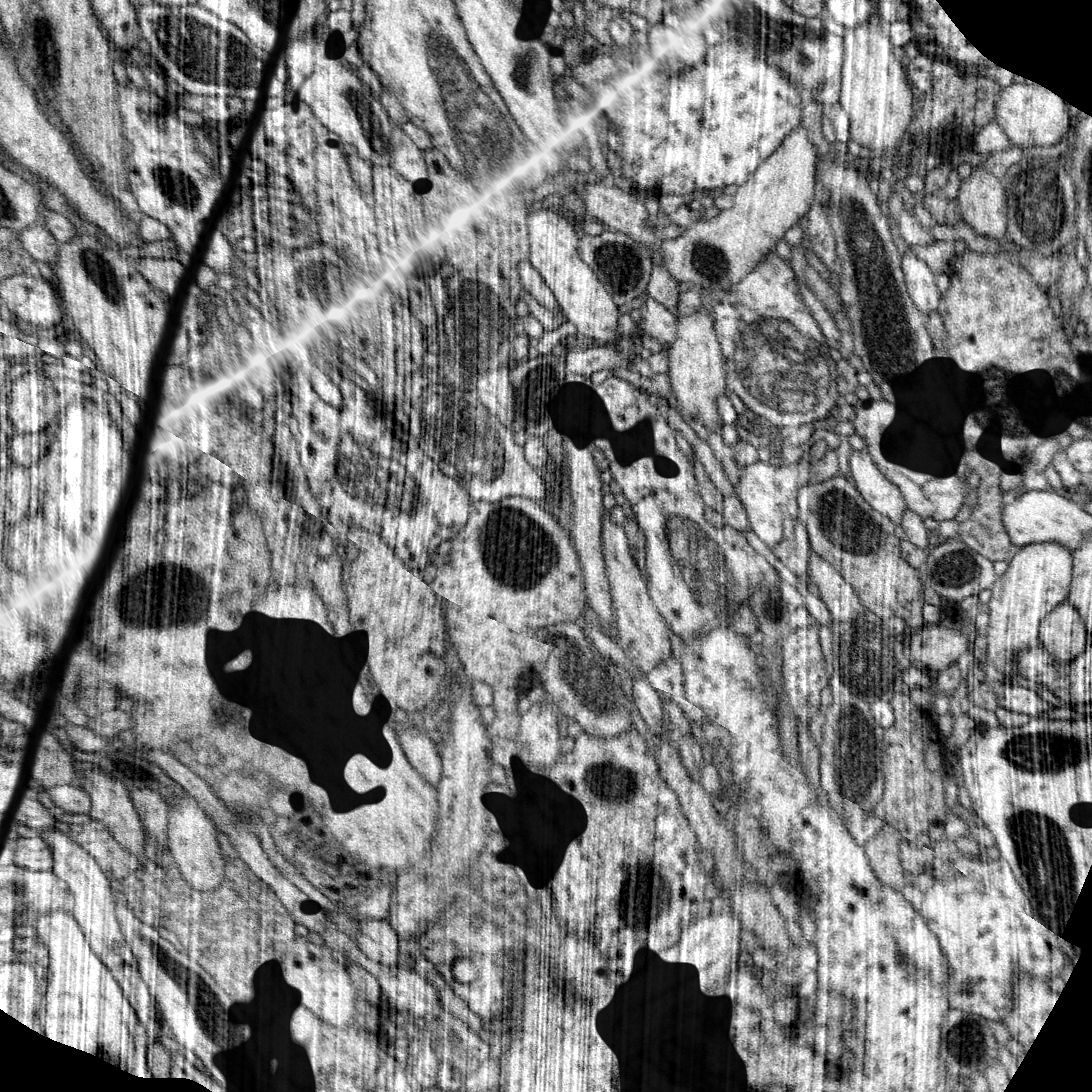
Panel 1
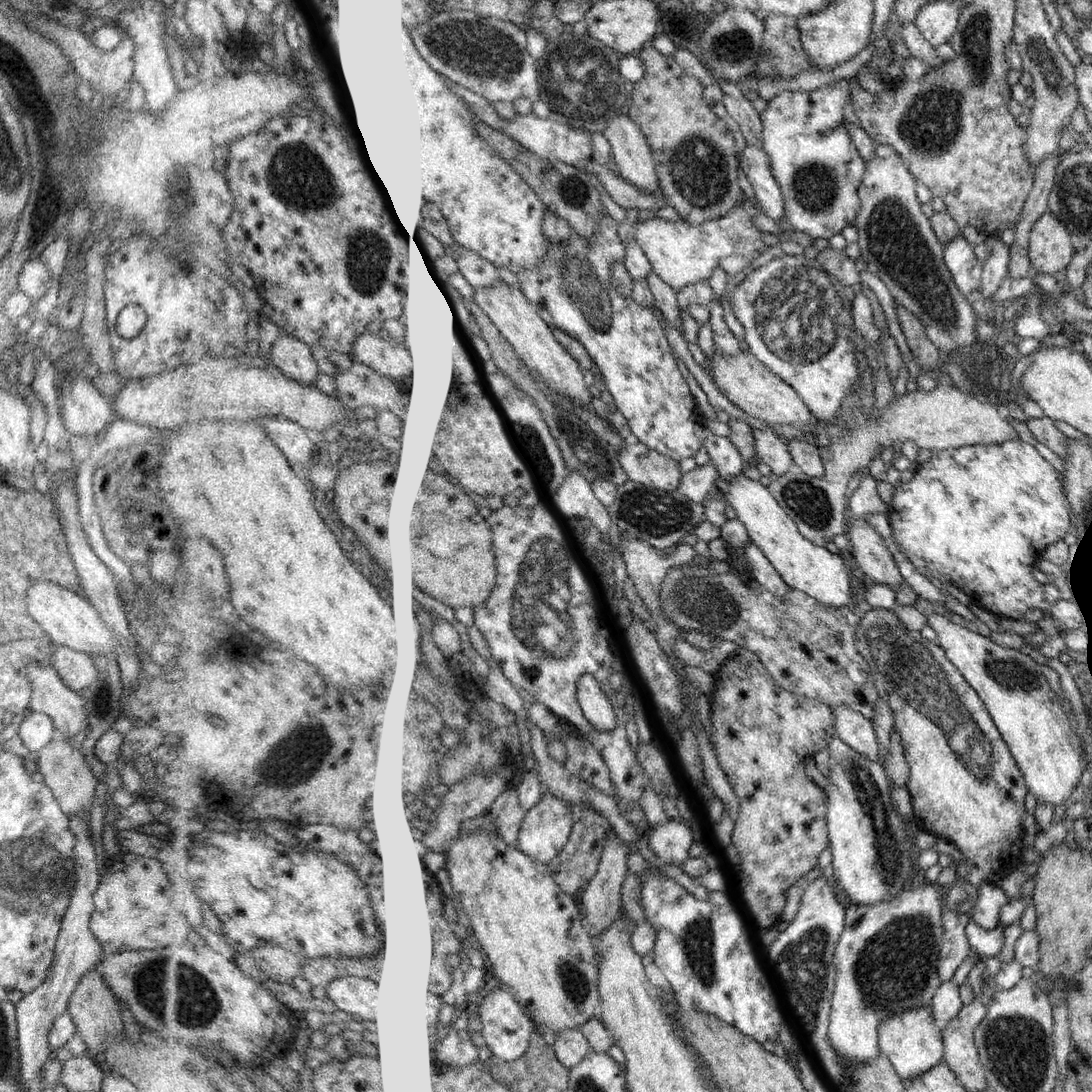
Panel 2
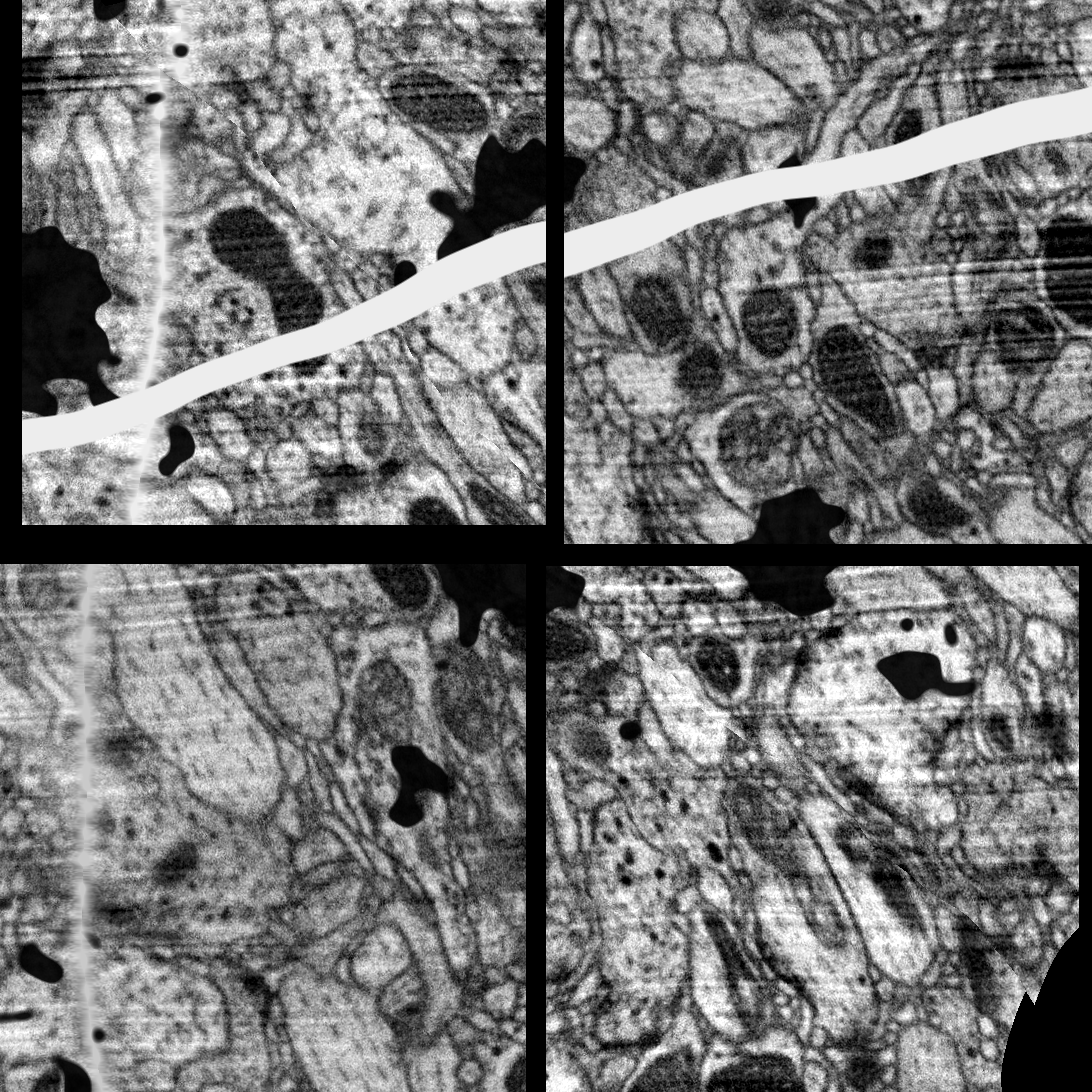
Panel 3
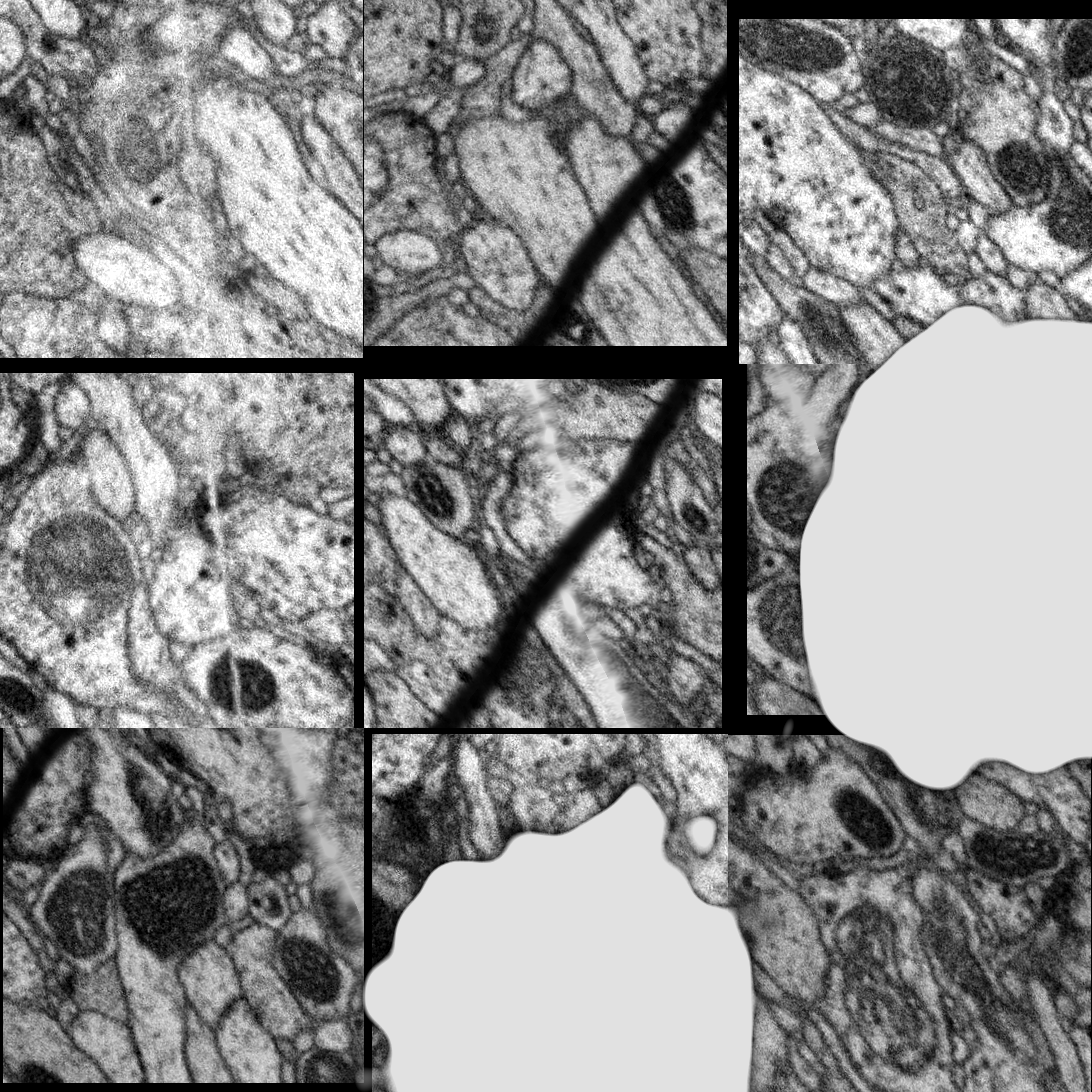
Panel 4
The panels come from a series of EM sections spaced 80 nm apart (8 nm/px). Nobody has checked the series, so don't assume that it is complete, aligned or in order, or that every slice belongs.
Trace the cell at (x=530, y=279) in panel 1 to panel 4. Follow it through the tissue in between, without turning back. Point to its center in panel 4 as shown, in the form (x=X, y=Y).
(x=422, y=613)

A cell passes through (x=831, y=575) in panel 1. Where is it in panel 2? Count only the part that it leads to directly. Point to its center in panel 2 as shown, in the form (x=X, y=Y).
(x=630, y=154)

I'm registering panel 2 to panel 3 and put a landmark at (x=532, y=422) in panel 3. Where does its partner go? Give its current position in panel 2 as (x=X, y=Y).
(x=579, y=324)

